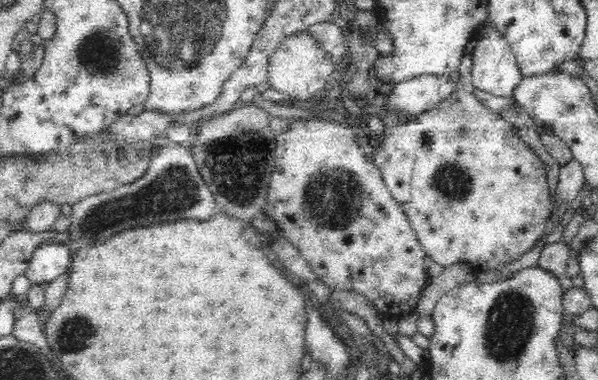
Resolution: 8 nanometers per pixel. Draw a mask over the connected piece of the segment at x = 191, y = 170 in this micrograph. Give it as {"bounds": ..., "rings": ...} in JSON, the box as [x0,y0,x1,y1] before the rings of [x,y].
{"bounds":[66,144,217,252],"rings":[[[175,144],[175,150],[167,147],[157,147],[153,151],[153,160],[141,180],[84,198],[72,205],[70,239],[66,242],[72,252],[89,244],[105,242],[130,228],[185,218],[205,221],[217,212],[213,192],[202,178],[187,145]]]}

